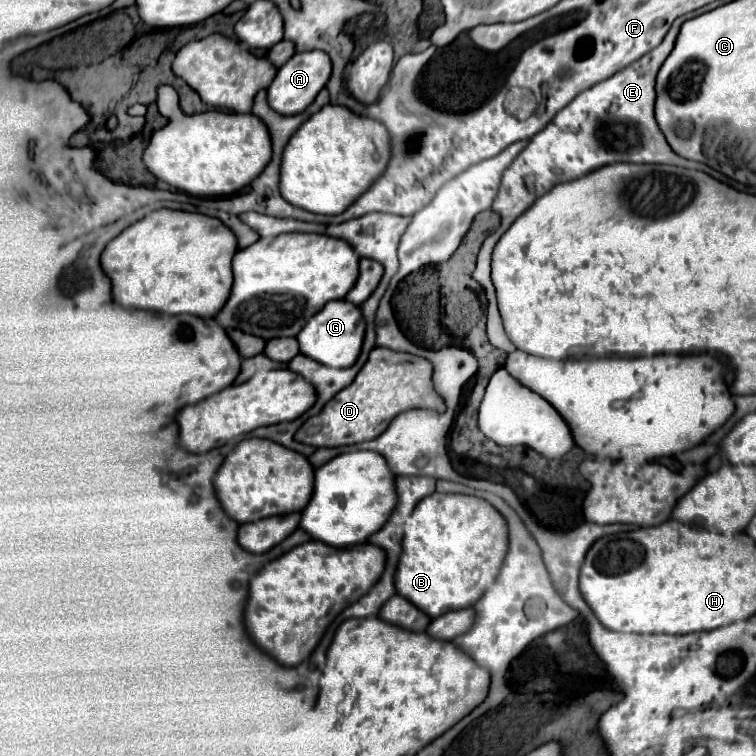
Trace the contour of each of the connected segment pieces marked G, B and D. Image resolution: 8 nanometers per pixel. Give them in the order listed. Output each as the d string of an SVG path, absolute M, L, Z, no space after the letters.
M344 299L330 301L320 313L316 313L316 317L312 317L312 321L308 321L296 339L302 355L328 367L350 367L358 359L364 339L364 319L360 307L348 305Z
M434 493L424 497L406 521L402 553L394 573L396 593L430 619L474 605L496 579L508 551L506 525L484 499L470 495Z
M374 347L356 379L338 391L318 415L302 423L294 439L312 447L342 447L370 441L388 427L392 417L408 409L444 411L444 403L432 389L430 361L408 353L396 353L386 347Z

